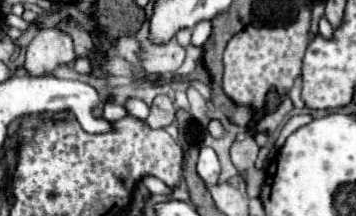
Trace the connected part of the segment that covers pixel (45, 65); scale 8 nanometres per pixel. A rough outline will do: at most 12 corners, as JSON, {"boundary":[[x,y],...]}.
{"boundary":[[41,29],[23,63],[31,77],[75,61],[73,39]]}

